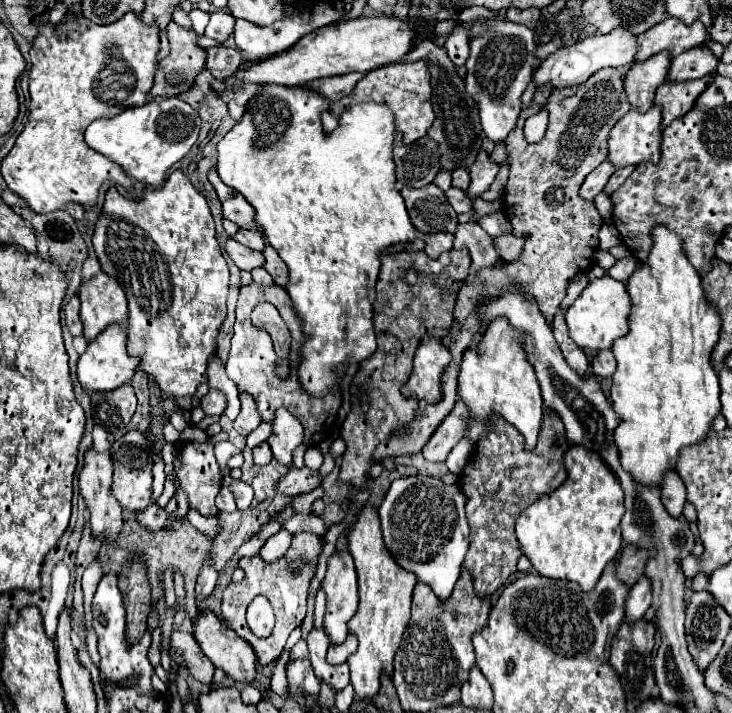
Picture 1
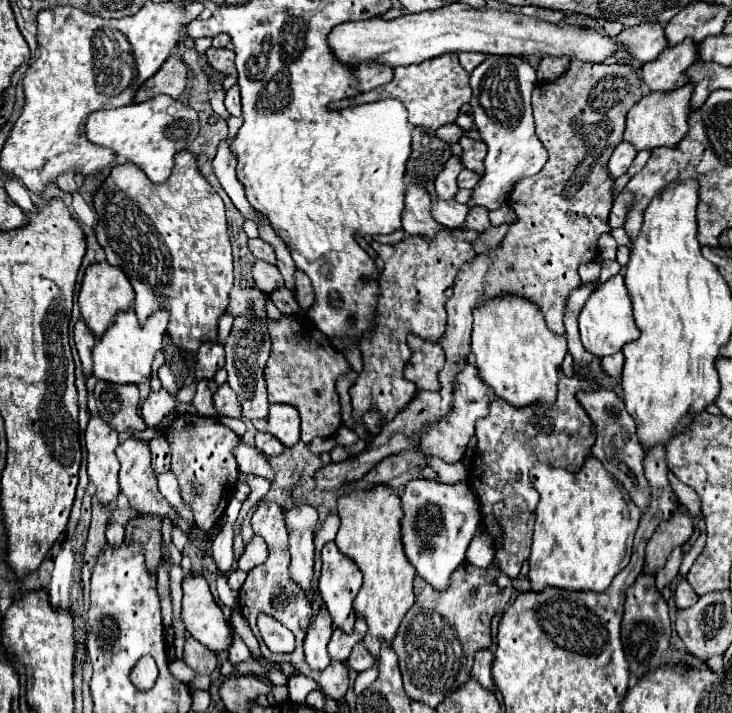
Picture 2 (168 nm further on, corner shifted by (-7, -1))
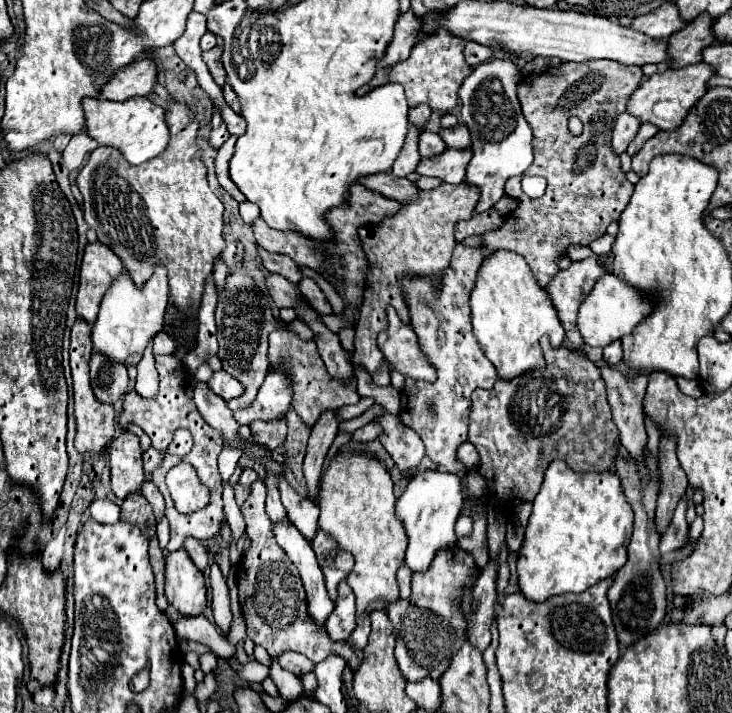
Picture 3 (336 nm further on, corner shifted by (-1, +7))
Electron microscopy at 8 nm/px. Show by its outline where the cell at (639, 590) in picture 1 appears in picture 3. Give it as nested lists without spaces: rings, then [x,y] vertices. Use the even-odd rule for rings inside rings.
[[[686,498],[678,504],[670,528],[660,538],[660,554],[668,554],[670,550],[682,548],[690,542],[688,538],[688,522],[686,522]]]

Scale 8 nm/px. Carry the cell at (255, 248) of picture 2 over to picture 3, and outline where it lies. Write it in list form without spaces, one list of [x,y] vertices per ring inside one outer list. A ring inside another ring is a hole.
[[[258,246],[258,254],[260,254],[260,260],[264,264],[264,268],[268,272],[276,272],[276,274],[282,274],[284,278],[288,278],[292,284],[298,284],[300,278],[302,278],[302,272],[298,270],[296,262],[284,254],[274,254],[274,252],[268,252],[264,248]]]

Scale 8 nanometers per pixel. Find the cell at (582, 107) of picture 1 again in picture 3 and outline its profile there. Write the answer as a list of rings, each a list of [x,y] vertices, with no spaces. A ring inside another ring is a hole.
[[[594,60],[594,62],[582,62],[582,64],[562,62],[560,66],[550,68],[538,76],[524,76],[520,80],[518,98],[522,104],[524,118],[532,126],[532,132],[534,132],[534,162],[530,170],[526,170],[526,174],[546,178],[548,186],[542,198],[528,198],[520,188],[522,176],[510,178],[506,182],[506,194],[518,200],[518,208],[510,216],[506,216],[500,228],[482,234],[480,252],[484,256],[490,256],[498,250],[512,250],[520,254],[530,266],[538,286],[546,288],[548,282],[560,272],[558,260],[566,256],[568,246],[590,244],[592,240],[606,234],[608,224],[620,218],[634,190],[634,186],[626,180],[624,172],[620,170],[620,160],[610,150],[610,132],[614,128],[616,118],[626,110],[628,98],[640,86],[640,80],[642,80],[640,66],[626,66],[614,60]],[[572,116],[580,118],[584,124],[584,130],[578,136],[574,136],[568,130],[568,120]]]

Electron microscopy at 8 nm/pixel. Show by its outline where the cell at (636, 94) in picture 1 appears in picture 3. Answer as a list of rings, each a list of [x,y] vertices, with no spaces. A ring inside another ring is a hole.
[[[700,14],[690,24],[686,24],[682,30],[674,32],[668,40],[668,56],[670,68],[682,68],[688,64],[702,62],[702,48],[710,46],[714,42],[714,36],[710,34],[712,18],[708,14]]]

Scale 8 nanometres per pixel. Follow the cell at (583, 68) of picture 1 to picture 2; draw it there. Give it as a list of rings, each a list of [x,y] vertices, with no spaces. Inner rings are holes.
[[[644,22],[640,26],[626,28],[618,34],[616,42],[624,44],[628,48],[628,60],[638,64],[654,60],[662,50],[668,48],[668,40],[664,38],[664,26],[658,22]]]

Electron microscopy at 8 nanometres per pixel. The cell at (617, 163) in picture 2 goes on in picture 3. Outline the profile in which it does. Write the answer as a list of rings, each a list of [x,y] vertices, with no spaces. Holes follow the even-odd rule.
[[[628,112],[618,116],[614,132],[612,132],[612,150],[616,156],[626,152],[628,144],[634,140],[638,128],[640,128],[640,122],[636,118],[632,118]]]

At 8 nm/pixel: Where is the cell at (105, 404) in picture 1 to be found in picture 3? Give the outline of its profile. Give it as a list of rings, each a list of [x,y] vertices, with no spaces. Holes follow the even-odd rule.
[[[92,354],[90,378],[92,378],[92,390],[96,400],[104,404],[114,404],[118,398],[122,398],[130,382],[126,366],[106,362],[102,354]]]

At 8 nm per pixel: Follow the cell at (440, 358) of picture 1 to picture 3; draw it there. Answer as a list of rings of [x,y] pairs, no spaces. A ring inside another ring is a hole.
[[[392,306],[388,312],[388,328],[380,332],[378,346],[384,354],[384,360],[388,360],[390,366],[398,370],[404,378],[424,382],[436,380],[436,370],[428,362],[426,354],[420,350],[416,332],[398,318]]]

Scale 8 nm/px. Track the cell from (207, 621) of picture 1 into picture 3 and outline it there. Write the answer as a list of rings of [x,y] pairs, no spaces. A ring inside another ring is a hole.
[[[184,548],[166,558],[166,598],[186,618],[206,612],[204,576]]]

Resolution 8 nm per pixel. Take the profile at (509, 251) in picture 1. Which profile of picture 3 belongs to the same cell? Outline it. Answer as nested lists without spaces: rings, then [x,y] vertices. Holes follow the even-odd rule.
[[[486,210],[480,214],[474,214],[470,220],[466,222],[458,222],[456,226],[456,242],[464,242],[470,236],[480,236],[488,230],[496,230],[500,224],[504,222],[504,216],[498,214],[496,210]]]

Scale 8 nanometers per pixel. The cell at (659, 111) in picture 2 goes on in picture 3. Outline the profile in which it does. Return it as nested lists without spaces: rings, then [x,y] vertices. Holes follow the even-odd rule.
[[[704,62],[684,66],[684,68],[678,68],[678,70],[668,68],[664,72],[658,72],[654,76],[650,76],[646,82],[640,84],[640,88],[630,96],[626,110],[634,118],[638,118],[640,122],[650,122],[660,130],[668,130],[668,132],[678,130],[682,126],[684,118],[688,116],[690,108],[706,92],[706,82],[708,82],[710,74],[712,74],[712,70]]]

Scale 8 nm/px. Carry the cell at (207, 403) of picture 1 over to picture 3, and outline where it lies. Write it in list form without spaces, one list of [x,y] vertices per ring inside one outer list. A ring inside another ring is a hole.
[[[224,370],[214,372],[214,376],[208,380],[208,386],[210,386],[218,396],[222,396],[222,398],[226,398],[226,400],[232,400],[232,398],[242,396],[242,384],[240,384],[236,378],[232,378],[230,374],[226,374]]]

